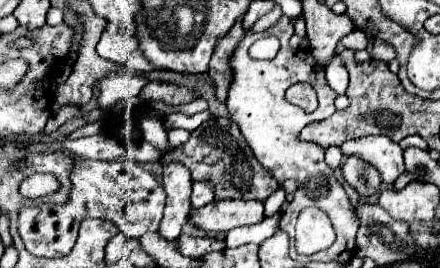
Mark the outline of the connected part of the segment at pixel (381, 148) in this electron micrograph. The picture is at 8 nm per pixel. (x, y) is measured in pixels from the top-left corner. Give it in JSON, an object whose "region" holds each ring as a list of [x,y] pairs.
{"region":[[[386,136],[356,138],[350,142],[344,142],[340,150],[346,158],[356,156],[356,158],[362,158],[364,162],[370,162],[382,174],[382,180],[388,184],[392,184],[404,172],[402,150],[394,140]]]}

